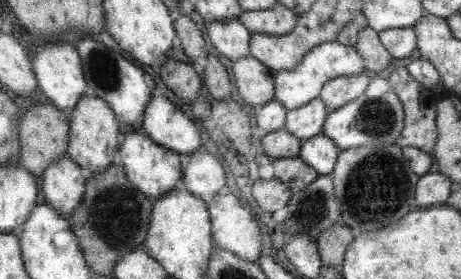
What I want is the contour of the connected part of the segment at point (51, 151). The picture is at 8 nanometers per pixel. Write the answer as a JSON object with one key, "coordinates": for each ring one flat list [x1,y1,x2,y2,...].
{"coordinates":[[51,103,34,104,20,117,18,123,18,136,21,142,21,156,16,161,34,176,45,174,46,167,62,155,67,154,69,148,69,117,61,109]]}

